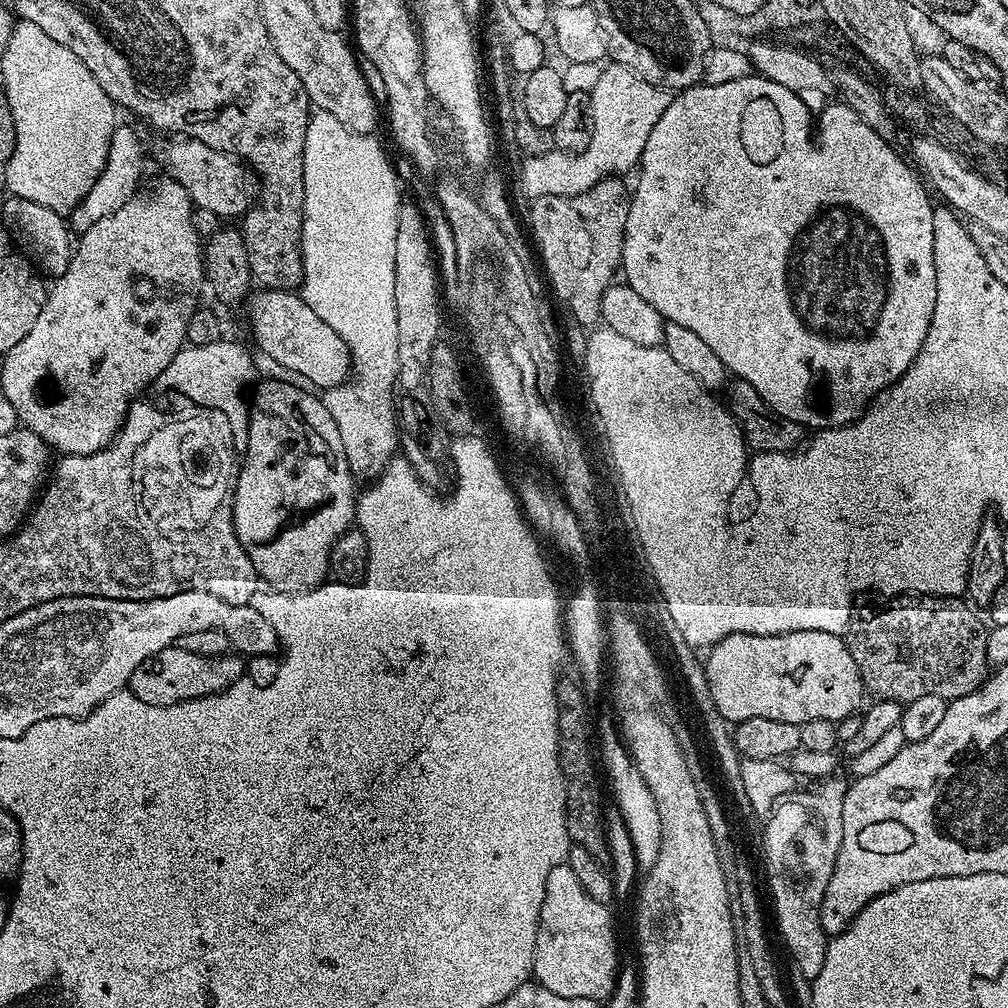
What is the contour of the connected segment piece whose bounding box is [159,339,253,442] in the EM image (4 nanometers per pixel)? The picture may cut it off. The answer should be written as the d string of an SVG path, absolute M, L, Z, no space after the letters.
M223 339L215 340L212 344L197 344L185 346L166 366L161 374L159 383L169 384L176 392L181 392L188 399L189 405L198 408L213 408L226 418L230 418L233 437L237 441L244 442L248 439L248 410L246 392L244 387L252 380L252 356L244 348L224 348Z

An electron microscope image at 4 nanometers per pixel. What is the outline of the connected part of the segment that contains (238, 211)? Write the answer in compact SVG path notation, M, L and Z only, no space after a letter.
M172 138L164 148L163 171L188 191L193 205L221 218L243 217L258 196L258 177L251 168L226 152L216 152L197 140Z

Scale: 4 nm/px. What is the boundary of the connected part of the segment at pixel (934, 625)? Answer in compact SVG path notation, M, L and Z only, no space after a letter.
M905 594L889 604L892 604L889 608L880 608L869 616L857 615L846 633L848 648L852 651L854 666L858 666L865 693L872 695L873 692L876 700L893 700L902 706L914 702L914 698L926 698L926 694L941 696L951 702L978 690L988 679L990 665L986 642L989 629L984 628L985 621L980 621L963 599Z

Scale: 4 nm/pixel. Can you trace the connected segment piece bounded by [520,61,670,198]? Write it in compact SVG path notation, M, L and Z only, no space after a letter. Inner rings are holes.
M596 61L592 62L570 62L567 63L562 70L563 74L563 86L566 87L568 94L570 93L586 93L590 94L592 97L592 117L594 118L594 134L592 135L592 141L590 146L586 146L584 152L577 152L575 154L569 154L567 152L561 152L559 150L553 150L542 154L541 156L530 156L523 161L524 165L520 168L520 188L528 196L533 196L533 198L539 198L542 195L562 195L562 196L580 196L583 192L588 192L591 188L597 184L600 180L607 180L609 178L615 177L617 174L624 174L620 172L628 172L637 167L640 163L640 156L644 153L644 147L646 146L646 138L650 138L650 130L654 130L654 122L658 122L658 118L662 118L662 110L666 110L668 101L670 99L669 93L663 88L655 88L650 82L646 82L640 76L636 76L629 68L617 64L615 62L609 63L609 68L604 68L601 70L601 63Z

